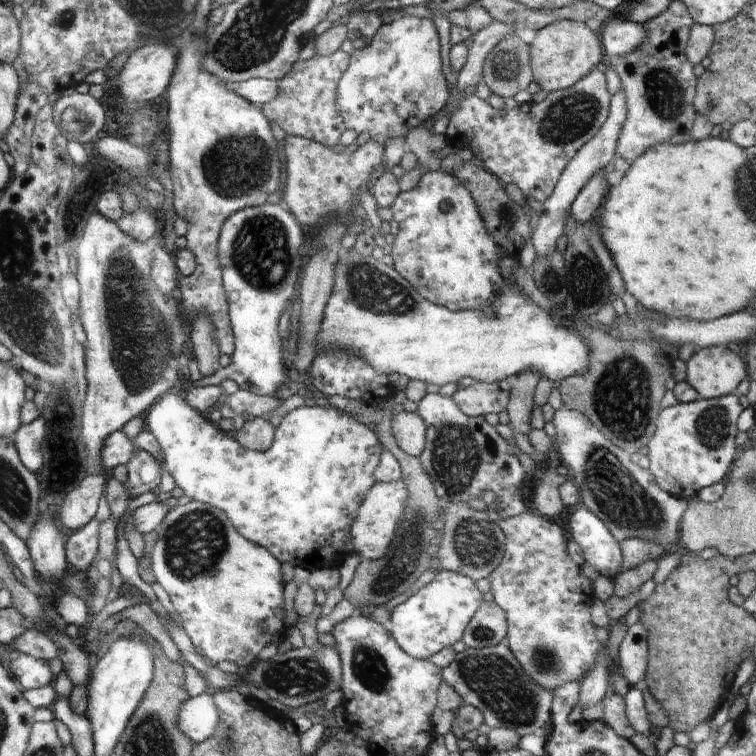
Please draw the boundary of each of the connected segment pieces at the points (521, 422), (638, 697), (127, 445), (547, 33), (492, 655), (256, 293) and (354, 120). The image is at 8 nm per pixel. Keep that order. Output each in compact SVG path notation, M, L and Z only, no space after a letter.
M532 370L516 374L516 382L512 384L510 400L507 404L509 426L513 432L527 435L531 431L530 415L535 404L533 396L541 377L540 372L532 372Z
M631 687L624 697L624 704L626 716L634 730L645 735L651 744L656 744L660 740L661 730L648 720L643 699L643 687Z
M124 430L112 434L102 448L102 464L105 472L112 472L129 464L135 455L136 443Z
M560 20L536 31L531 44L531 65L541 90L550 94L557 90L568 89L586 77L602 60L602 48L596 32L592 32L584 23L574 20Z
M507 638L492 648L466 647L456 653L449 666L443 668L442 677L464 703L482 712L484 722L490 728L514 730L521 737L541 732L551 718L552 692L528 676L519 659L512 654Z
M264 203L239 210L236 218L224 226L224 238L219 238L220 262L224 262L223 286L228 286L227 298L232 298L231 326L236 326L236 350L228 366L220 367L212 376L188 382L186 387L220 385L226 378L236 382L240 390L262 396L274 396L282 387L286 366L282 364L278 320L292 298L302 268L298 250L304 232L296 219L280 204Z
M427 16L383 23L366 46L359 44L352 52L351 66L336 90L344 126L358 136L368 133L370 140L385 147L390 138L406 137L411 128L440 113L450 97L443 73L442 39L438 27Z

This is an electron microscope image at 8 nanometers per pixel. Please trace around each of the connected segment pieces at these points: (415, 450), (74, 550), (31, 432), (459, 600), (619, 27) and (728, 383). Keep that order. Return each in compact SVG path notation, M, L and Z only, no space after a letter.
M397 409L391 417L391 434L394 436L398 447L404 451L404 454L419 457L426 448L424 444L423 418L418 413L406 412L403 409Z
M93 520L74 533L67 542L67 554L70 565L83 575L92 568L100 552L100 525L104 521Z
M38 418L32 424L24 423L15 436L15 443L21 454L24 464L34 472L40 472L44 468L45 454L43 447L47 442L46 418Z
M452 571L438 572L432 582L390 612L389 633L406 654L417 659L428 659L442 648L452 647L461 640L468 621L482 601L483 593L472 578Z
M614 16L606 22L600 33L609 60L613 56L618 58L618 56L628 54L632 48L636 48L644 42L643 25Z
M726 346L697 348L687 361L686 382L702 399L713 399L732 394L748 372L734 352Z

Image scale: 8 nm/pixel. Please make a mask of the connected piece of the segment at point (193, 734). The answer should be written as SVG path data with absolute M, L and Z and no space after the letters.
M207 691L196 697L183 701L181 710L178 710L178 730L192 740L201 743L210 738L218 728L218 708L212 700L212 692Z

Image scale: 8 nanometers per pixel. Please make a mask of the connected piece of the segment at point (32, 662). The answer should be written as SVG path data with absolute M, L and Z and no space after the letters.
M26 653L14 654L11 668L25 689L39 689L52 684L56 676L52 664Z

